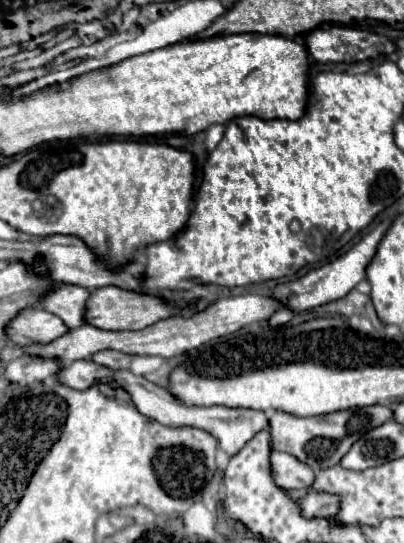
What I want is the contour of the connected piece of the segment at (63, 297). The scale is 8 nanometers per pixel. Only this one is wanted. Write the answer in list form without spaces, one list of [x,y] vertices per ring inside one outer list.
[[[57,284],[57,286],[51,286],[51,290],[43,294],[39,304],[47,312],[59,316],[67,328],[77,328],[85,324],[83,312],[85,312],[85,302],[89,294],[91,292],[81,286]]]

